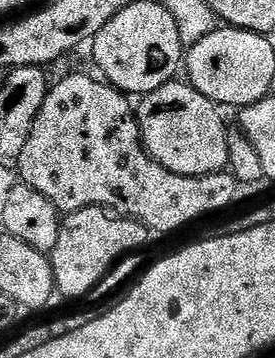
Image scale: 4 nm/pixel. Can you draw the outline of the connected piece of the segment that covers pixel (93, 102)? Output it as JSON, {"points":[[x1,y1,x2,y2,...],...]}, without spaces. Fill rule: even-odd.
{"points":[[71,73,48,88,47,98,29,131,25,149,17,164,18,180,22,184,45,195,60,214,97,208,114,213,138,225,140,230,147,232,148,229,151,233,167,233,202,213,225,208,234,199,237,182,229,171,186,177,154,161,147,154,139,135,137,113,133,105,127,102,130,101,128,94,122,93,106,80,95,77]]}

